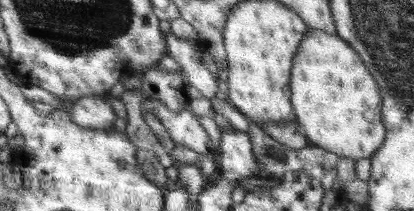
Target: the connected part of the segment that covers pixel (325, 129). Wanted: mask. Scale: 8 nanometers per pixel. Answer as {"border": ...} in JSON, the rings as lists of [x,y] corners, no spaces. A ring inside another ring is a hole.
{"border":[[[308,29],[292,61],[289,89],[294,116],[309,144],[319,145],[338,157],[351,157],[354,160],[371,158],[383,144],[386,128],[382,124],[378,83],[367,71],[359,54],[339,35],[321,29]]]}

